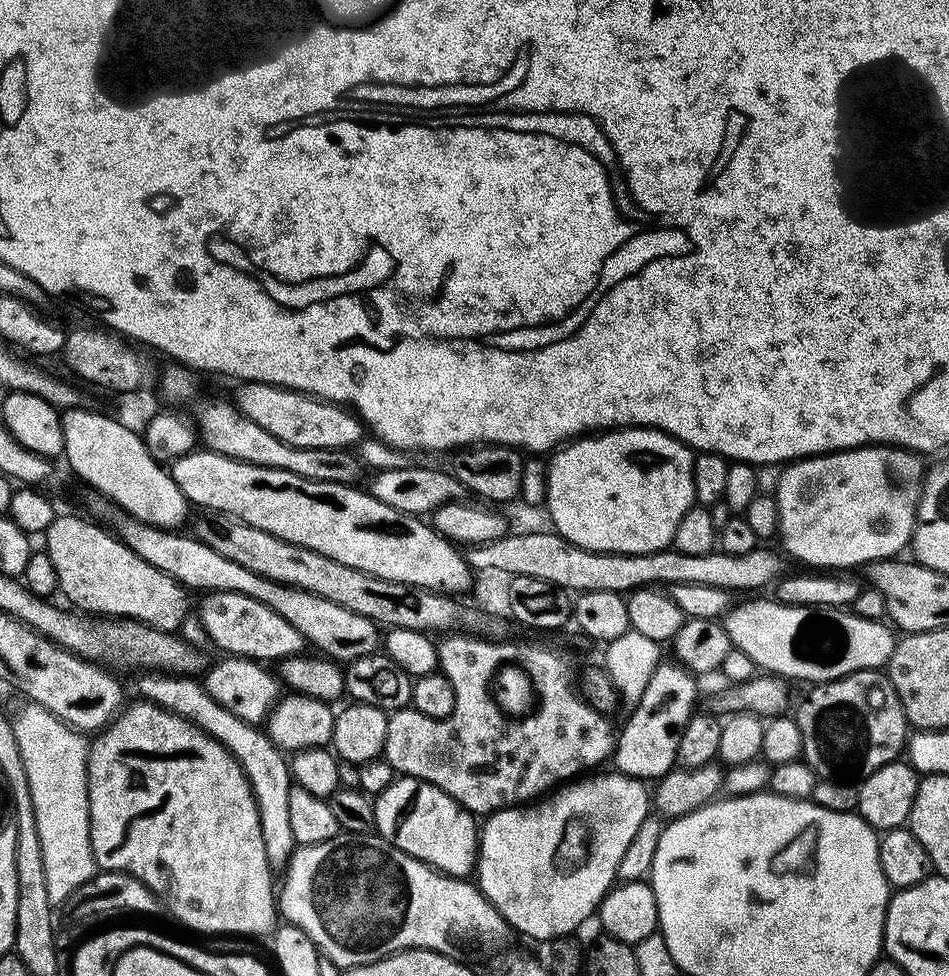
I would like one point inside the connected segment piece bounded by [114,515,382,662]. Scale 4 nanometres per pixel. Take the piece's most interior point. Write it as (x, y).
(339, 634)

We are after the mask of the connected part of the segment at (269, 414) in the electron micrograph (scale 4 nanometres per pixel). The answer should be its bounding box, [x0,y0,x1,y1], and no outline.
[234,380,366,450]

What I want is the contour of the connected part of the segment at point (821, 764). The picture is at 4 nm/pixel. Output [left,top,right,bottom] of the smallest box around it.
[794,668,910,782]

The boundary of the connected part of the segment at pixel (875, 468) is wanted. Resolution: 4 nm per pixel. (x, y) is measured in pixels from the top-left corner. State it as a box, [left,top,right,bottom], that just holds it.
[774,446,926,570]

